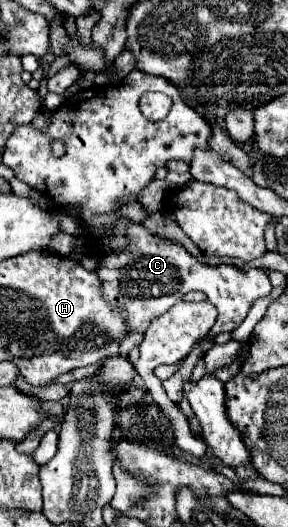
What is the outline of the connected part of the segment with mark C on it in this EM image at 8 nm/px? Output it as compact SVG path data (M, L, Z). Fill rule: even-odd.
M124 216L116 218L110 228L104 228L100 232L86 226L84 240L90 246L90 254L92 250L96 252L100 292L114 310L126 314L128 332L144 334L152 318L162 316L166 308L176 304L184 294L202 290L218 308L218 320L208 334L210 338L214 338L220 332L234 332L246 318L254 300L270 294L272 290L270 278L264 268L236 268L232 264L210 266L202 260L206 258L204 252L200 252L200 256L192 256L182 244L154 236L140 222Z

